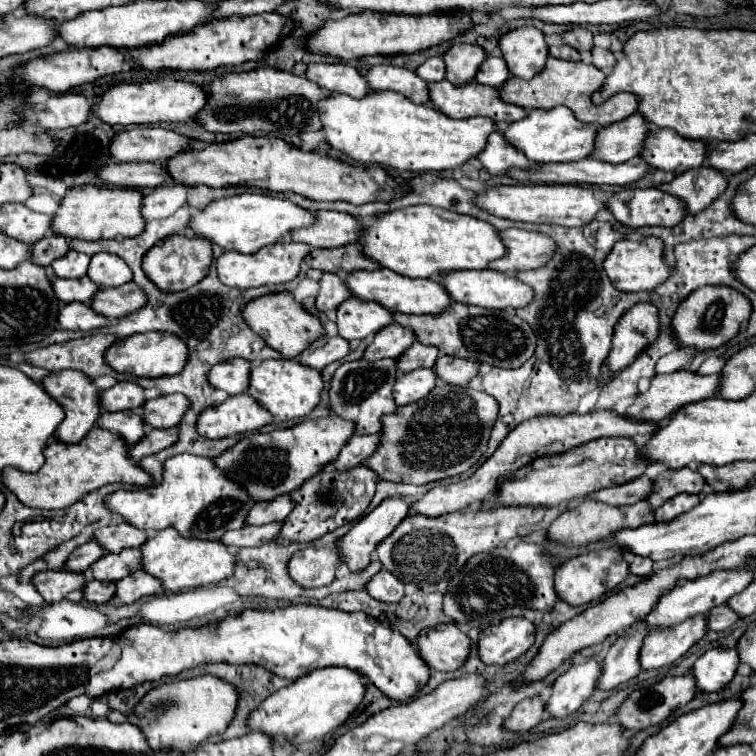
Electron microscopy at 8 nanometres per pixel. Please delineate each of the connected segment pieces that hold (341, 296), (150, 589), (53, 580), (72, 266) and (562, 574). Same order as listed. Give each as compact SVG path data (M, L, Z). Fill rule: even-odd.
M324 273L322 275L320 293L316 297L316 307L320 311L336 309L342 301L346 301L350 297L352 297L352 293L340 275L336 275L336 273Z
M142 569L130 573L126 579L120 579L116 583L116 597L122 599L124 603L134 603L142 597L150 597L158 593L162 593L160 579Z
M60 569L60 571L42 571L34 575L34 587L40 591L44 601L58 603L62 601L70 591L82 589L86 585L84 573Z
M68 251L64 257L60 257L52 263L52 269L54 269L56 277L76 279L76 277L86 275L88 263L90 263L90 255L80 253L80 251Z
M602 547L598 551L588 551L584 555L570 557L554 571L554 587L562 601L568 605L590 605L590 601L600 599L604 593L612 591L628 577L628 563L624 561L620 549L616 547Z

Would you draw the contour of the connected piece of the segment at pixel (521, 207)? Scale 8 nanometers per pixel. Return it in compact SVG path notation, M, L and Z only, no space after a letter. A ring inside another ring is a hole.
M508 185L494 187L484 195L476 197L476 205L490 211L496 217L530 221L530 223L552 223L562 227L582 227L596 219L596 213L606 209L606 203L596 197L594 189L580 185Z

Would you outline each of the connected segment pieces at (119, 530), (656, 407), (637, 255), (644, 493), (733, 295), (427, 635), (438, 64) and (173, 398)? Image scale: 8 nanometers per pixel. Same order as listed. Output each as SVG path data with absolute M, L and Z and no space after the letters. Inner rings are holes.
M122 521L118 525L102 527L94 533L96 541L102 541L108 553L118 553L126 547L142 547L146 543L146 531L136 529L134 525Z
M680 369L680 371L674 371L674 373L668 373L668 375L656 375L652 379L652 385L646 393L640 393L636 403L632 407L628 407L626 415L632 417L632 419L642 419L642 421L654 421L654 423L660 423L664 419L668 419L672 413L676 413L680 407L688 405L688 403L694 403L694 401L702 401L706 397L714 397L720 389L720 373L714 373L714 375L700 375L700 373L692 373L692 371L686 371L686 369Z
M642 237L638 241L634 241L634 239L618 241L612 247L610 255L606 257L604 269L610 277L610 281L614 283L614 287L620 289L620 291L650 291L650 289L658 287L660 283L664 283L674 273L676 267L666 261L662 239Z
M642 475L642 477L634 479L634 481L628 481L628 483L622 483L622 485L614 485L610 489L594 491L594 493L588 495L588 499L620 507L620 505L632 505L636 501L646 499L650 491L652 491L652 481L646 475Z
M710 285L710 287L700 287L690 297L686 297L684 303L680 303L680 307L672 319L672 327L676 331L676 339L678 339L680 347L692 345L698 351L718 349L720 345L728 343L730 339L734 339L738 335L740 327L744 323L748 323L750 315L752 315L752 303L746 295L738 293L732 287Z
M456 625L424 629L416 639L418 655L436 671L456 671L470 653L470 639Z
M430 57L426 59L418 69L416 73L428 81L428 83L436 83L436 81L442 81L444 79L444 73L446 73L446 67L444 67L444 59L442 57Z
M182 393L162 395L158 399L150 399L144 403L144 419L146 425L156 429L170 429L176 427L184 413L190 409L190 399Z

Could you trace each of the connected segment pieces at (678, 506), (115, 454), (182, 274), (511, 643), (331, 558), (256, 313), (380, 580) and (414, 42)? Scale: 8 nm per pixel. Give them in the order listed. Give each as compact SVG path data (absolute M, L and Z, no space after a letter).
M682 493L682 495L676 495L674 499L668 499L662 507L658 507L658 509L654 511L654 517L656 517L658 523L668 523L668 521L676 519L678 515L694 509L698 503L700 503L698 495Z
M94 427L94 431L90 431L90 435L86 435L86 439L76 445L52 441L48 443L44 455L46 463L36 473L24 473L14 467L6 467L2 471L4 485L14 491L16 497L28 507L64 509L80 501L86 493L96 491L108 483L128 483L138 487L152 485L152 477L130 459L126 441L120 435L110 433L102 427Z
M172 235L156 243L144 255L144 271L146 275L164 291L184 291L196 283L200 283L212 265L212 243L200 235Z
M508 617L498 625L486 627L478 637L478 657L484 665L506 665L526 653L534 643L534 625L524 617Z
M306 547L296 551L288 563L290 577L302 587L324 587L336 577L342 557L336 547Z
M290 291L262 295L262 297L254 299L252 303L248 303L246 311L242 315L244 315L246 323L266 341L266 345L276 349L284 359L298 359L300 353L304 349L308 349L310 343L314 343L314 339L324 337L322 321L316 315L308 313L302 307L302 303L298 303L294 299L294 295Z
M382 569L366 583L366 593L384 603L398 603L404 597L404 585L400 579Z
M454 13L436 15L348 15L342 19L326 19L326 25L310 33L306 39L306 49L316 55L330 55L344 61L360 59L368 55L398 55L416 53L432 45L450 41L458 33L472 27L470 15L466 13L462 21L454 21Z

